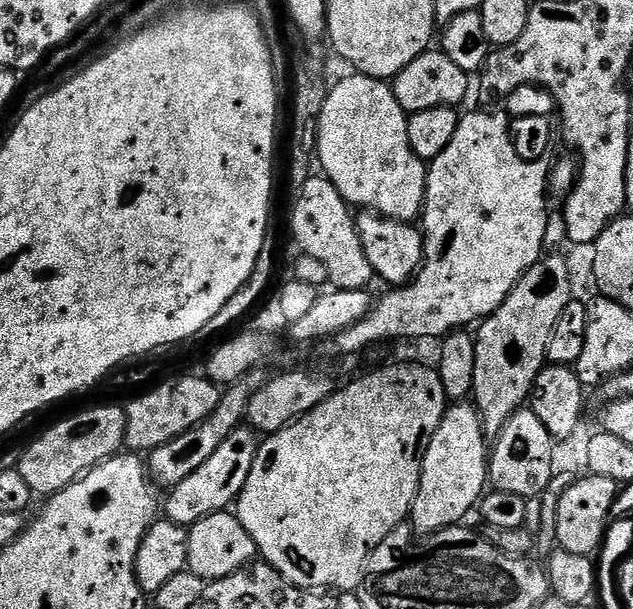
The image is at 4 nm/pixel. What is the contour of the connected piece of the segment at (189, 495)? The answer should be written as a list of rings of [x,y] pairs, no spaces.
[[[242,427],[227,435],[227,439],[223,439],[222,445],[215,450],[215,455],[200,465],[199,471],[191,471],[183,483],[168,490],[169,498],[163,501],[164,520],[191,527],[207,515],[226,512],[243,491],[247,475],[251,475],[251,463],[255,463],[258,444],[258,434],[249,427]]]

